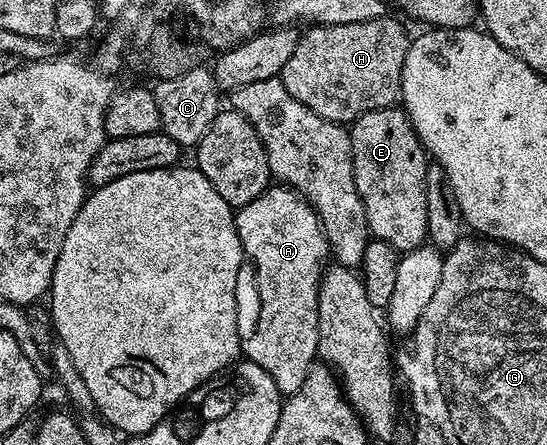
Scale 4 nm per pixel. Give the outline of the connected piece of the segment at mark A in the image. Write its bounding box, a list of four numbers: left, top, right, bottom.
[235,186,330,394]

